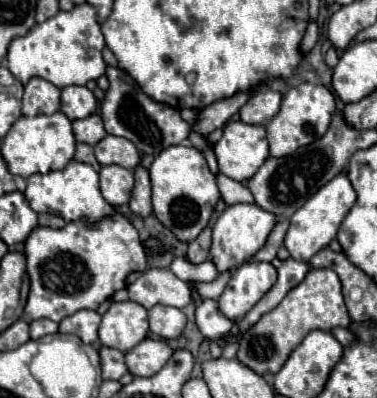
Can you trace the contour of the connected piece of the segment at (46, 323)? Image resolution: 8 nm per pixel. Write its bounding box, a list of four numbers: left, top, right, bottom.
[30,319,58,341]

